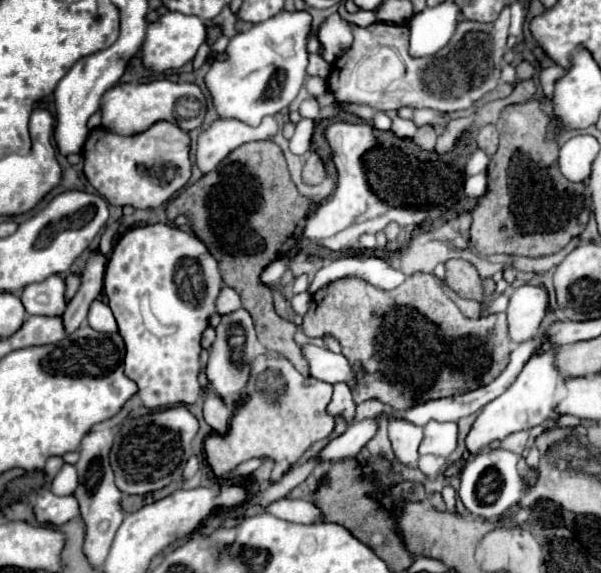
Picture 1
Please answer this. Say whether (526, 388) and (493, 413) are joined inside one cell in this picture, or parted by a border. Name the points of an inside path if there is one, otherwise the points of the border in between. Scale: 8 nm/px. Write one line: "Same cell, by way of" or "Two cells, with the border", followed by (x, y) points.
Same cell, by way of (508, 401)

